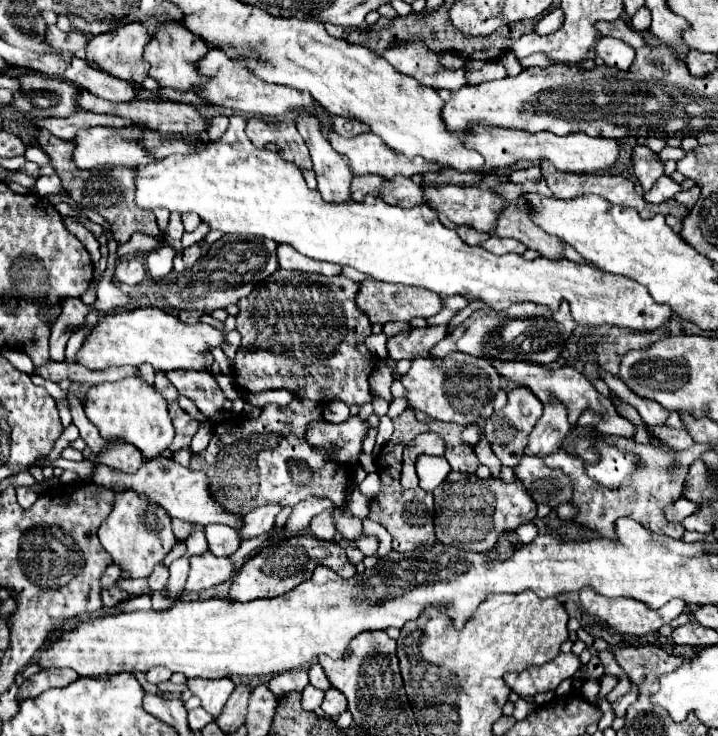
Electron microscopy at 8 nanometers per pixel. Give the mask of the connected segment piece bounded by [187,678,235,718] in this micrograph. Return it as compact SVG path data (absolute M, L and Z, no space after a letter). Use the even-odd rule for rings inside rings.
M191 678L187 680L187 688L201 698L201 706L213 714L215 718L221 714L229 694L233 692L235 684L231 682L231 678L225 680L201 680L201 678Z

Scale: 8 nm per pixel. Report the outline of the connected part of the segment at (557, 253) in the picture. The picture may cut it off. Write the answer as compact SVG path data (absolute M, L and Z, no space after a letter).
M503 182L503 184L497 184L493 192L501 192L501 196L509 200L509 208L505 208L505 212L501 214L495 234L499 238L517 238L527 248L541 252L541 256L559 260L563 252L563 242L555 236L549 236L537 224L531 222L531 212L525 200L521 198L523 196L521 186L513 182Z

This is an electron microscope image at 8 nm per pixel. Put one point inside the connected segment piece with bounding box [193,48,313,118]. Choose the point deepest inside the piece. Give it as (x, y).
(229, 84)

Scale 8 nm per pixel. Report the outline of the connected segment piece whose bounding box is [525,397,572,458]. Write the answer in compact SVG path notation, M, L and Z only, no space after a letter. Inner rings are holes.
M552 397L549 404L543 406L543 416L535 424L533 432L529 434L529 444L525 448L525 454L541 458L555 452L571 429L565 406Z

